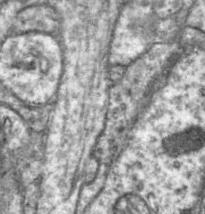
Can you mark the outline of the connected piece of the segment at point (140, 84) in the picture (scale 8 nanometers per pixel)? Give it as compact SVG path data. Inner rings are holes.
M157 40L149 49L126 67L121 80L109 88L109 101L105 127L97 139L92 155L99 163L111 165L128 143L130 131L147 102L152 83L166 71L178 51L178 40Z

